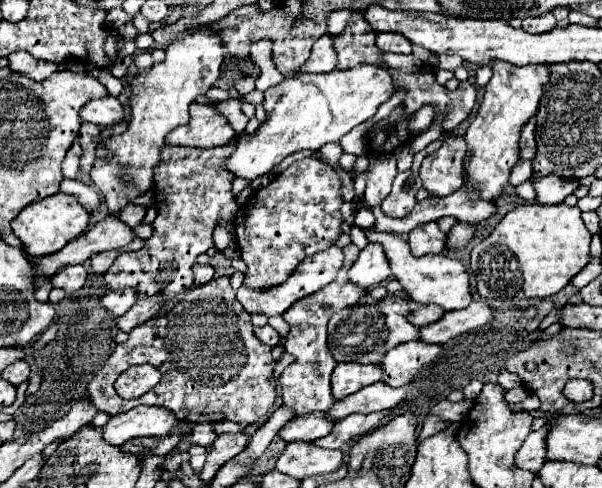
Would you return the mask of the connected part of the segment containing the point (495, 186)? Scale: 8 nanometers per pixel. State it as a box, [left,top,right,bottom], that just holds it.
[463,60,549,202]

